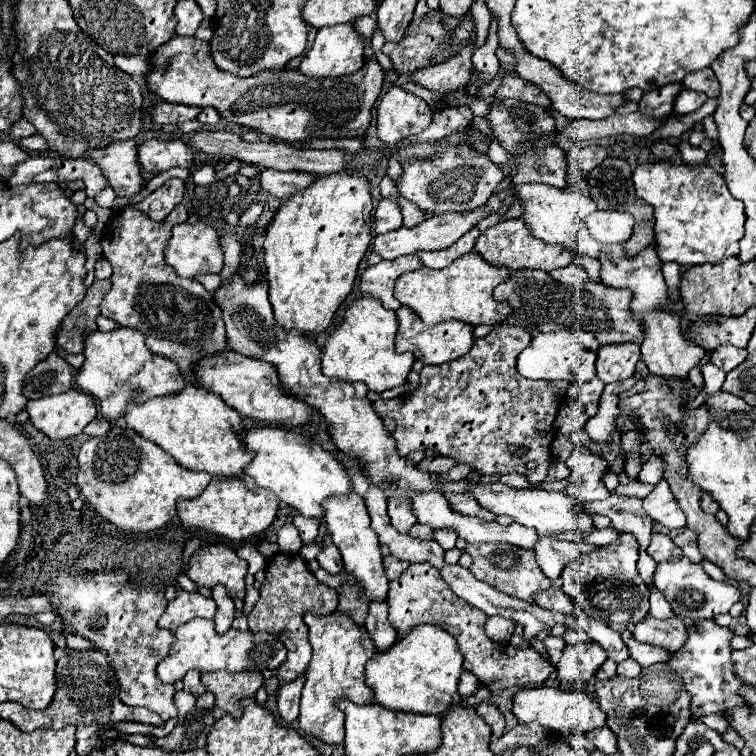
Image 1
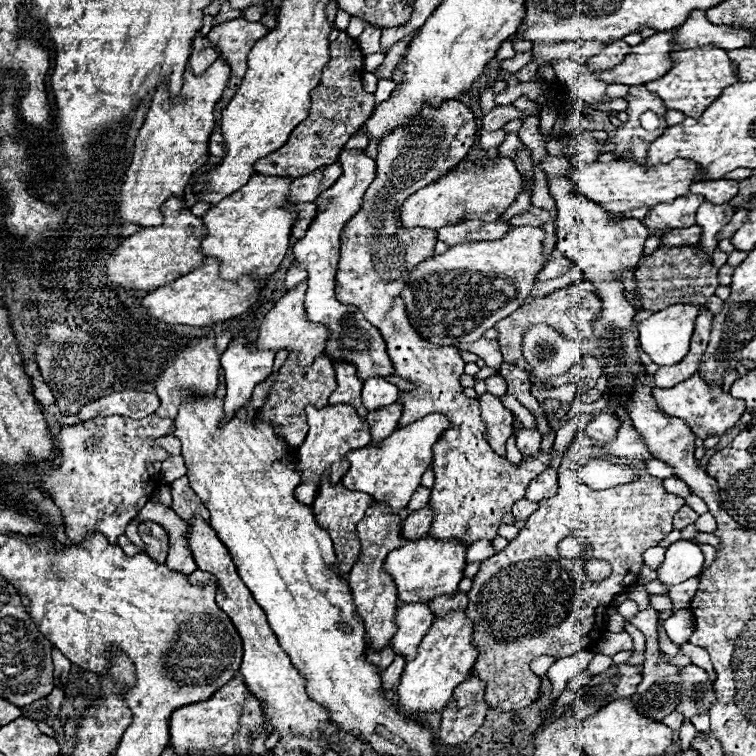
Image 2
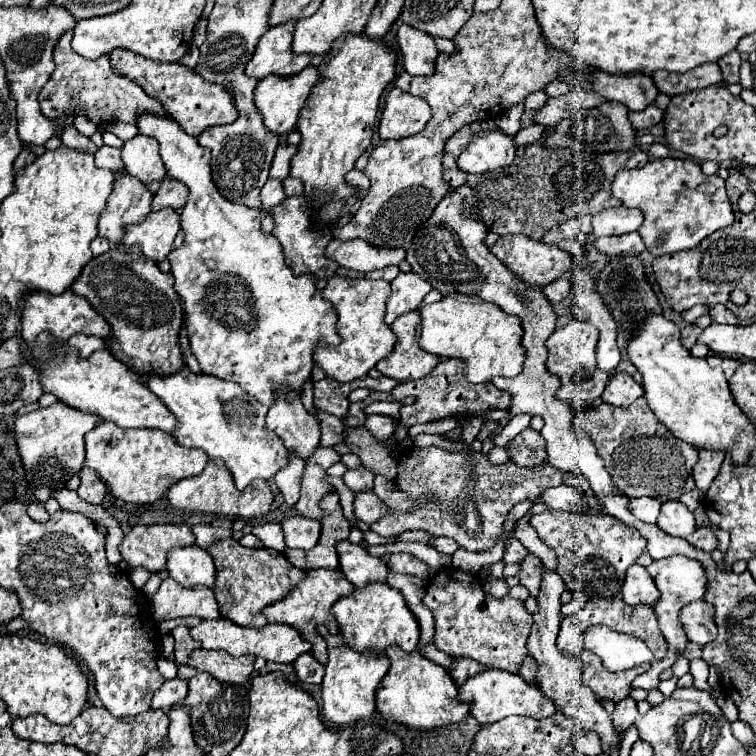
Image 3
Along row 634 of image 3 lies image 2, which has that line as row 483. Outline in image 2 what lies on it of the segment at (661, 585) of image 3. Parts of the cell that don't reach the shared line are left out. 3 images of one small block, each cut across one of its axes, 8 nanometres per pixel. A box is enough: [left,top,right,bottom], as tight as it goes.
[664,478,690,498]

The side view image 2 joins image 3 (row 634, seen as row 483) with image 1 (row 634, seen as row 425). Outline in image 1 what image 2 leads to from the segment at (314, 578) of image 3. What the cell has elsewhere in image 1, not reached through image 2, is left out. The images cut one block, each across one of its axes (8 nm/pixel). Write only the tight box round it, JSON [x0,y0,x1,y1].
[298,612,376,744]

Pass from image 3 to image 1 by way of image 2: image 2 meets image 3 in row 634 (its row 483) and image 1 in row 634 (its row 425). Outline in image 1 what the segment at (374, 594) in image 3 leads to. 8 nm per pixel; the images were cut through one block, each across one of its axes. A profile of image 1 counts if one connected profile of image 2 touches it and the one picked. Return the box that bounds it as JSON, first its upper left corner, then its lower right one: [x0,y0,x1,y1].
[366,624,464,716]

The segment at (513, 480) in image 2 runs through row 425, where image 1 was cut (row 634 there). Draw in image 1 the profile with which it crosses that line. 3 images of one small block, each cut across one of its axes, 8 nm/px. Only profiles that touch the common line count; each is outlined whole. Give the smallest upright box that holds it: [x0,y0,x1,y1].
[388,564,556,692]

